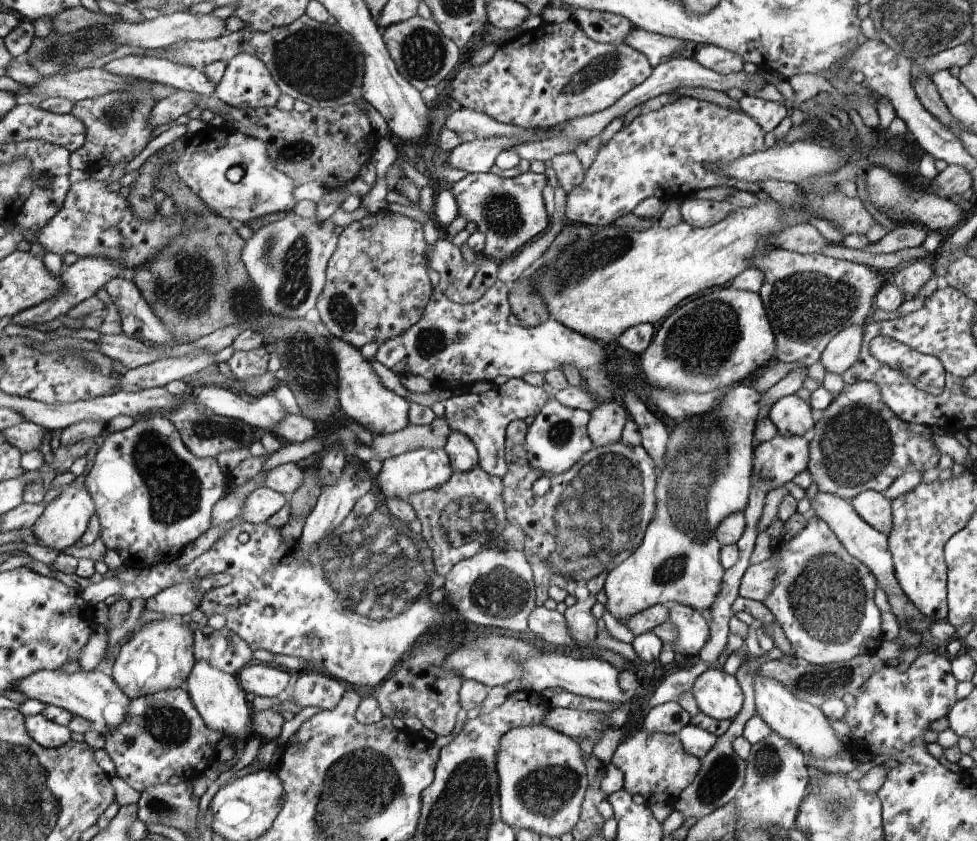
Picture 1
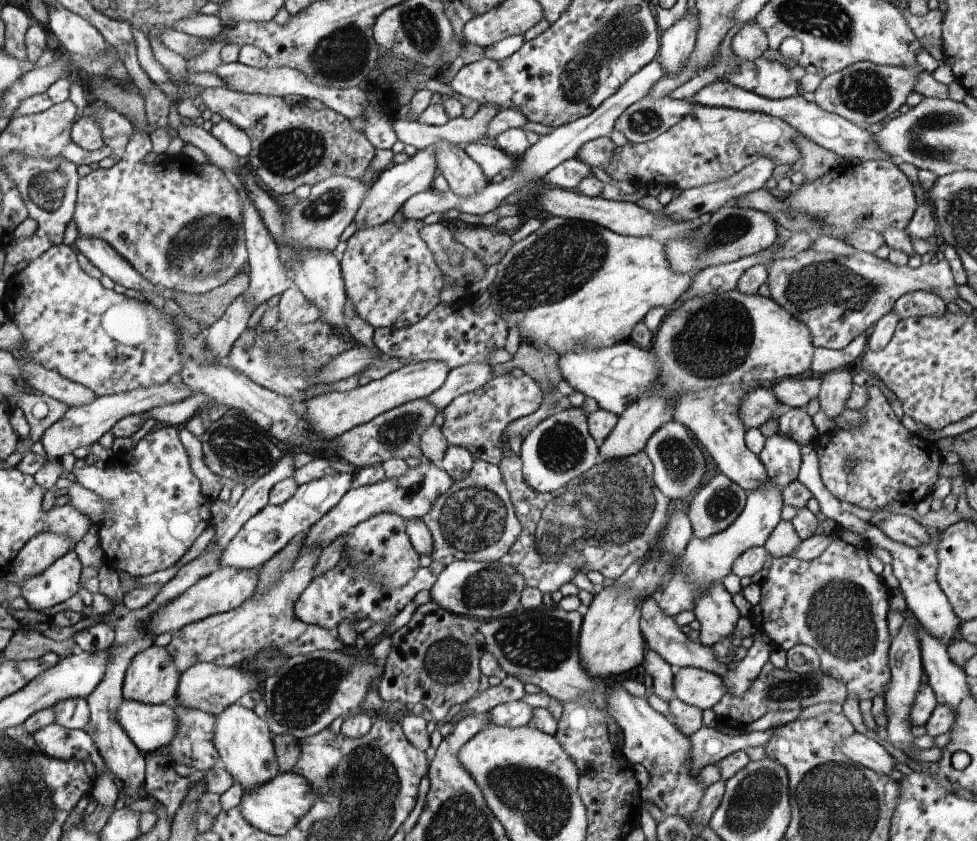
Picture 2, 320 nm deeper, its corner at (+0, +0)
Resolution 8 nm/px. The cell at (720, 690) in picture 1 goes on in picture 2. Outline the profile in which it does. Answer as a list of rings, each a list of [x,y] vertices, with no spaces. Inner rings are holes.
[[[694,668],[674,670],[673,689],[676,698],[702,710],[713,708],[727,692],[724,681],[714,673]]]

